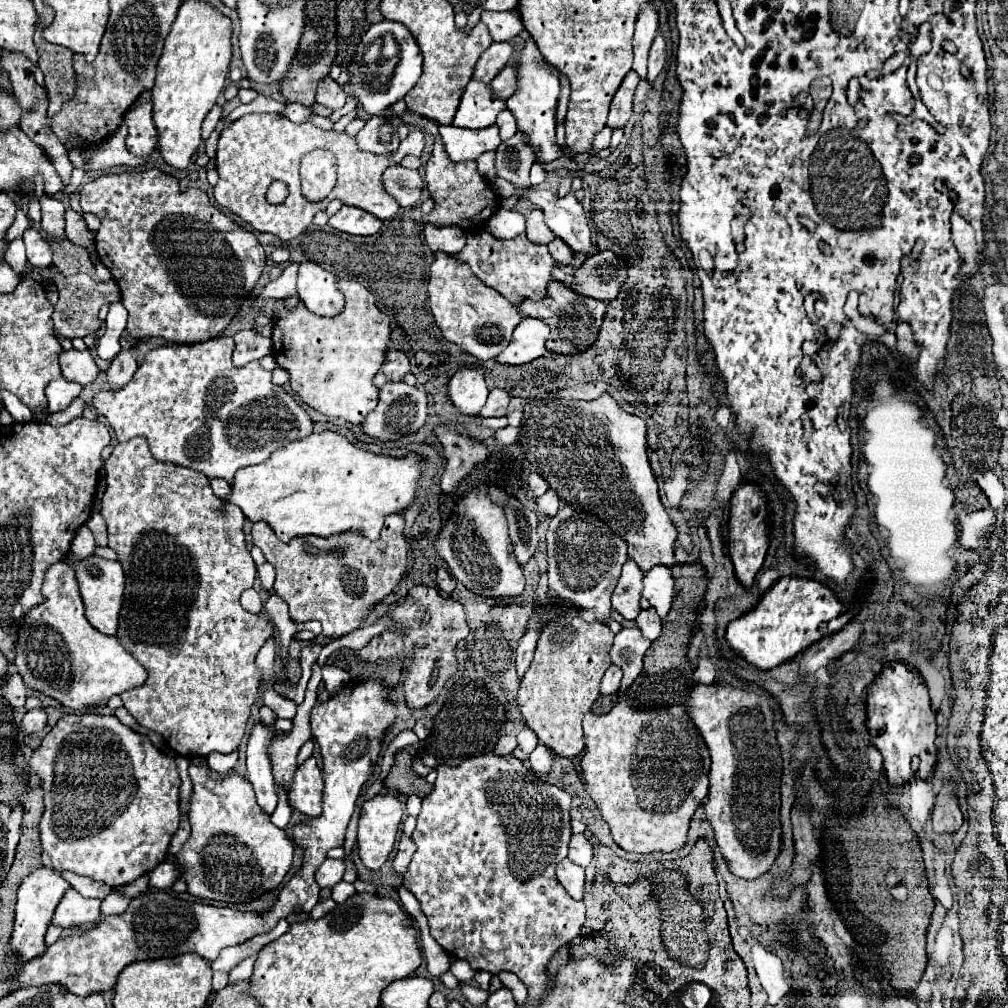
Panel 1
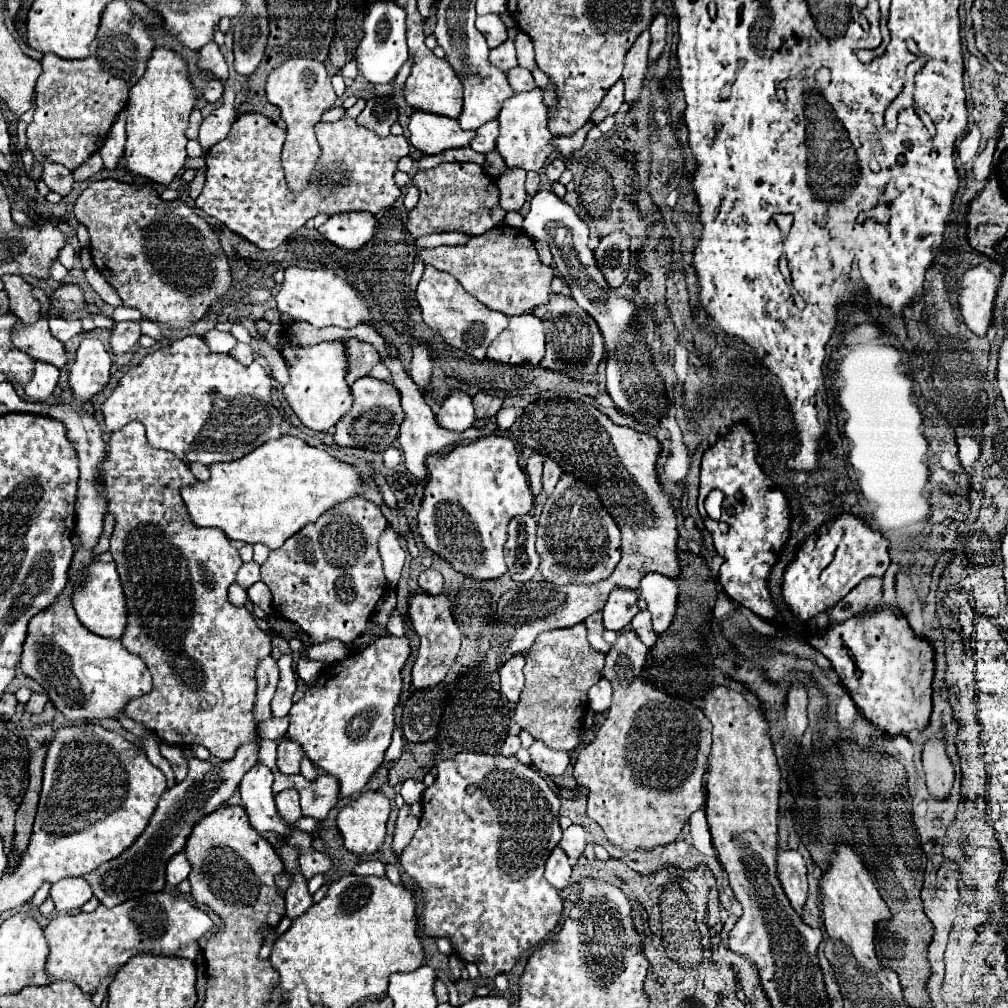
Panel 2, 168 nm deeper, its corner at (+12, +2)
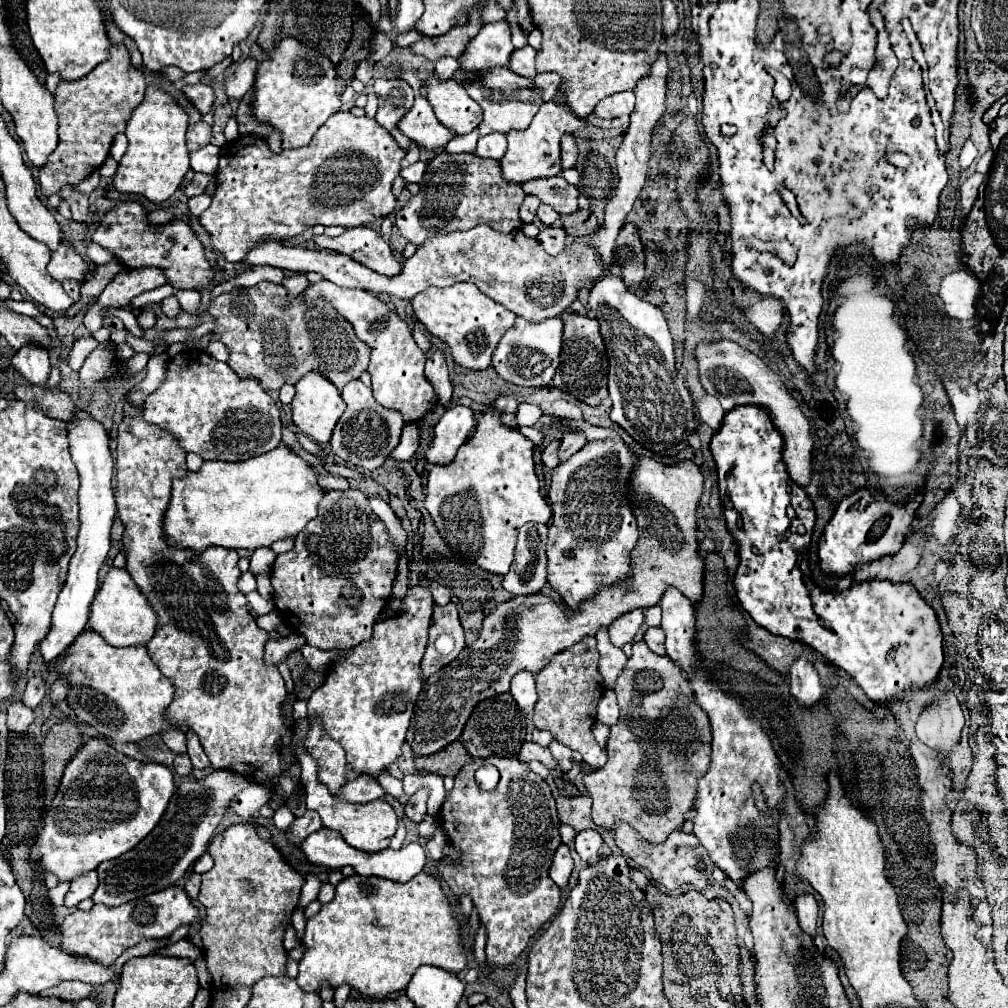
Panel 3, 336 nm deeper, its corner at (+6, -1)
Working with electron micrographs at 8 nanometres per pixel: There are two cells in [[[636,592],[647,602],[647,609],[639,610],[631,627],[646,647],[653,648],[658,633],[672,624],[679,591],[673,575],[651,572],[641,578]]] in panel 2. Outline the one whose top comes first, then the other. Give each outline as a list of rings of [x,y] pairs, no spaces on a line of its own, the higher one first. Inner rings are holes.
[[[646,573],[636,589],[638,597],[645,599],[656,634],[668,629],[676,613],[678,588],[673,575]]]
[[[648,609],[639,610],[637,615],[631,620],[631,627],[633,627],[632,630],[646,647],[653,648],[658,634],[653,630],[651,614]]]

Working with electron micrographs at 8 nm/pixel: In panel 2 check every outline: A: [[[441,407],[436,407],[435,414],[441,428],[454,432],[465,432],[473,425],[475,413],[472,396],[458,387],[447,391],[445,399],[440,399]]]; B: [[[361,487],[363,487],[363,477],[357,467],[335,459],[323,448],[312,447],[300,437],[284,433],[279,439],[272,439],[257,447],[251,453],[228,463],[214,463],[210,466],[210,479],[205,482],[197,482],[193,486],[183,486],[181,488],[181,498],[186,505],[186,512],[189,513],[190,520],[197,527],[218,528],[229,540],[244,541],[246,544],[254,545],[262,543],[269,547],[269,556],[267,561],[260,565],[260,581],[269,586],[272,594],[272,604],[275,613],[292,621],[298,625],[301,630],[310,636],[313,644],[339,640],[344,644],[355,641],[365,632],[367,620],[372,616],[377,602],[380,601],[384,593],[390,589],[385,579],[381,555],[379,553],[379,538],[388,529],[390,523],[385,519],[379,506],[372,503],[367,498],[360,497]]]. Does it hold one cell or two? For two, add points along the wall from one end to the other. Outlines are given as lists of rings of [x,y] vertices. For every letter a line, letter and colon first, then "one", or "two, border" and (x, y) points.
A: one
B: two, border (358, 496), (334, 505), (315, 521), (291, 535), (280, 546), (270, 550)

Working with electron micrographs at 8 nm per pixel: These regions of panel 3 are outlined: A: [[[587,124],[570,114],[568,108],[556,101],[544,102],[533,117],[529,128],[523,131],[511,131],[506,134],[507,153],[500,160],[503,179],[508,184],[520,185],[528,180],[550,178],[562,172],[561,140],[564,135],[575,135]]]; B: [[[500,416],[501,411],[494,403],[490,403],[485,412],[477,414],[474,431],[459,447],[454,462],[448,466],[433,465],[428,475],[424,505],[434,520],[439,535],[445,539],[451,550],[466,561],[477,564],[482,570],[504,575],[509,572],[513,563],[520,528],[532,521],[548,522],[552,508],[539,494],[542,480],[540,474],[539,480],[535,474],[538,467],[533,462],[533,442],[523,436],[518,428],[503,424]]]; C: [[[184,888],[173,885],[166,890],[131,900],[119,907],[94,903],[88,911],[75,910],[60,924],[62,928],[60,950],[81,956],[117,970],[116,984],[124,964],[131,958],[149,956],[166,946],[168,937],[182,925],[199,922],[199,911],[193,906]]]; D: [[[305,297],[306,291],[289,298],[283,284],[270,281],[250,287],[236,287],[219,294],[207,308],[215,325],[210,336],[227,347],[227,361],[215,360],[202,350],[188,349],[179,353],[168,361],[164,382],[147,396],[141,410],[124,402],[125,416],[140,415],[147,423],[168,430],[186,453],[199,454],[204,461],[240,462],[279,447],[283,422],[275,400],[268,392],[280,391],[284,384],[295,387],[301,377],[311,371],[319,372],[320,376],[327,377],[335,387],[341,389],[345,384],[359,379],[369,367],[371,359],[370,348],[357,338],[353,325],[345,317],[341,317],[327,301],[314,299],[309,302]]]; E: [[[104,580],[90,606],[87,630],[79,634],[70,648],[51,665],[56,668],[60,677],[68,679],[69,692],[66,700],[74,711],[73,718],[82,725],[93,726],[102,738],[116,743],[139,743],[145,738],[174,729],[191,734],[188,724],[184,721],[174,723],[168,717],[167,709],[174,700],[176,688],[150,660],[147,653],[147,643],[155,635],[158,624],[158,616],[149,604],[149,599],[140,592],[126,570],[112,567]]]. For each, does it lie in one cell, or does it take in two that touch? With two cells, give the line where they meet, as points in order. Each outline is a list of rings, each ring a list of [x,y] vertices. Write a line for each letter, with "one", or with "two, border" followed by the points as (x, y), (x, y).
A: one
B: one
C: two, border (167, 938), (142, 939), (134, 945), (130, 945), (111, 965)
D: two, border (226, 362), (241, 378), (250, 377), (254, 379), (267, 392)
E: two, border (87, 630), (96, 631), (111, 645), (126, 646), (139, 644), (145, 647)

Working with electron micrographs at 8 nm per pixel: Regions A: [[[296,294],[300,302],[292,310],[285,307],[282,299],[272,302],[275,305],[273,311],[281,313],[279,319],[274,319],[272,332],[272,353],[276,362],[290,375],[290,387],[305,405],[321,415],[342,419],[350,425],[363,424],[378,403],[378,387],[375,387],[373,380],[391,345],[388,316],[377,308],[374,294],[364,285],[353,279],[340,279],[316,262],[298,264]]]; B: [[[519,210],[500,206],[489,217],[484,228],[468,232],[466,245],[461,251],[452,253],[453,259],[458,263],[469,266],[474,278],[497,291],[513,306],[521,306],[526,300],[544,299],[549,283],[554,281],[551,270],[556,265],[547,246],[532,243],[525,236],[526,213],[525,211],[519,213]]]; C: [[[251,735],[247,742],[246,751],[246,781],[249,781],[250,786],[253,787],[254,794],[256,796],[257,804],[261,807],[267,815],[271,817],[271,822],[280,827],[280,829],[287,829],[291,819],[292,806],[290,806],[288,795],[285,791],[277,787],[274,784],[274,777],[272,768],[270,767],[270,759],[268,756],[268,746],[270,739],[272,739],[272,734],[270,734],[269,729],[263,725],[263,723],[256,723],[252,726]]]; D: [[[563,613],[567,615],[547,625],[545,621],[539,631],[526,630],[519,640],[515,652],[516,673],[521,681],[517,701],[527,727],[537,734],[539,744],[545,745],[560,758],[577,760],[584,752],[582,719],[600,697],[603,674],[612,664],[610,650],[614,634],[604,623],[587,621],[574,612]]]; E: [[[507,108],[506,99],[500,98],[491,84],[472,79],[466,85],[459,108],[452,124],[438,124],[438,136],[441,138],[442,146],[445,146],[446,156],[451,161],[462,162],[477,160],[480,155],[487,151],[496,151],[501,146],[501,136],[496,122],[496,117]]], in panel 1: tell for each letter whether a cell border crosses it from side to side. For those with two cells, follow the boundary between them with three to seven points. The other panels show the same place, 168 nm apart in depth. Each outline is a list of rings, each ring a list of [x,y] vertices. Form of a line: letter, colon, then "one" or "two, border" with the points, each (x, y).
A: two, border (337, 277), (337, 288), (344, 297), (344, 307), (339, 314), (321, 316), (299, 302)
B: two, border (483, 229), (497, 238), (513, 238), (518, 234), (523, 234)
C: two, border (277, 787), (275, 789), (277, 803), (275, 809), (269, 815)
D: two, border (540, 630), (533, 658), (523, 677), (519, 679)
E: two, border (451, 124), (466, 129), (479, 129), (493, 125)

